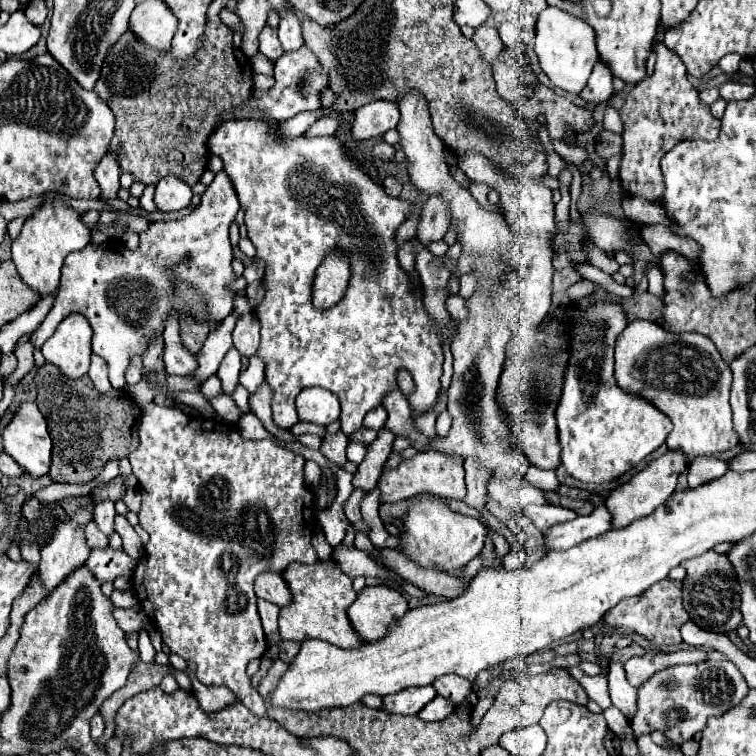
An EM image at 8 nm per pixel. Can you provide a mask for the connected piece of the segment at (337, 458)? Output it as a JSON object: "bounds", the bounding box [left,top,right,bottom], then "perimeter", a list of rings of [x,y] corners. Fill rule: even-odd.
{"bounds":[321,430,349,466],"perimeter":[[[339,430],[337,434],[327,434],[325,438],[323,438],[323,444],[321,444],[321,454],[325,456],[325,458],[329,458],[333,464],[337,464],[337,466],[343,466],[345,462],[347,462],[347,458],[345,458],[345,448],[347,448],[347,444],[349,444],[349,440],[347,440],[347,436]]]}

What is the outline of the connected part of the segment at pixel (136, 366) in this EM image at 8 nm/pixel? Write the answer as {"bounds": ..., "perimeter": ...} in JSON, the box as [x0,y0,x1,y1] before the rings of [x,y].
{"bounds":[127,358,143,384],"perimeter":[[[135,358],[135,362],[127,368],[127,384],[137,384],[143,376],[143,364],[139,358]]]}

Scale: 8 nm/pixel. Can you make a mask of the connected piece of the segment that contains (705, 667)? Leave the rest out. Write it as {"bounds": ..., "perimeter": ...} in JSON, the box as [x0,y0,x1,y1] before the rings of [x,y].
{"bounds":[633,662,749,746],"perimeter":[[[703,662],[691,666],[669,666],[655,672],[645,684],[637,688],[637,712],[633,728],[641,734],[641,724],[647,720],[649,730],[659,730],[675,746],[693,740],[707,724],[709,716],[721,716],[735,708],[749,692],[743,674],[733,662]]]}

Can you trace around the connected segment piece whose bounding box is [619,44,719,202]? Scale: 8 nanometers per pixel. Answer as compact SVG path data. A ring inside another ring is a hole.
M655 44L653 48L657 52L653 76L637 84L619 110L625 128L619 180L623 182L621 186L629 196L641 196L649 202L655 202L655 198L663 194L663 176L659 174L659 162L667 150L685 138L715 140L719 136L719 120L713 118L709 106L699 100L699 92L687 80L683 62L679 62L679 58L675 58L675 54L671 54L665 44Z

